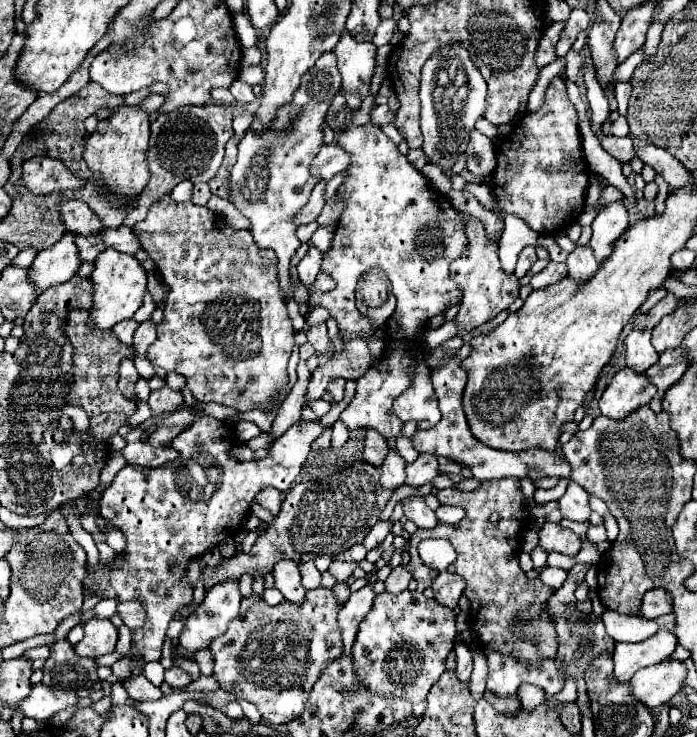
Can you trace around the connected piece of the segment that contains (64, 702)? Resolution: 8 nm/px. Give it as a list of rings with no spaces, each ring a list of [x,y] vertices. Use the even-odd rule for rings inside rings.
[[[43,683],[31,685],[31,693],[19,703],[19,709],[25,717],[47,721],[57,711],[77,703],[75,691],[61,691],[57,687],[47,687]]]

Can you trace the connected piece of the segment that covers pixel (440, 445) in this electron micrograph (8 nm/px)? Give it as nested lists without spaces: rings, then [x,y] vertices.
[[[449,357],[447,363],[441,369],[431,369],[431,379],[433,379],[433,387],[439,399],[439,409],[441,409],[441,421],[427,429],[427,431],[417,431],[413,435],[413,445],[419,453],[433,453],[433,455],[443,455],[455,463],[459,463],[461,467],[469,467],[473,477],[479,481],[487,481],[487,479],[507,479],[507,477],[529,477],[529,469],[541,469],[547,477],[559,477],[565,479],[571,475],[571,465],[567,463],[565,457],[557,455],[555,451],[547,451],[547,449],[529,449],[529,451],[497,451],[491,449],[487,445],[483,445],[481,441],[473,439],[465,413],[463,413],[463,405],[461,405],[461,395],[463,395],[463,387],[465,387],[465,371],[461,371],[461,365],[455,361],[455,357]]]

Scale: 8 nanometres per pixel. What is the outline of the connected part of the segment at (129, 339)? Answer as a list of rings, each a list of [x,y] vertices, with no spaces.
[[[125,321],[125,323],[117,323],[117,327],[115,327],[115,333],[117,333],[117,337],[123,341],[123,343],[133,343],[133,333],[135,333],[135,329],[139,327],[139,323],[137,321]]]

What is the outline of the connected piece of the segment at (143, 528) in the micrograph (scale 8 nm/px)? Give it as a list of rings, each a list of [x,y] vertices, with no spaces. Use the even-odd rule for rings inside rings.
[[[197,413],[191,425],[173,439],[173,449],[179,453],[175,463],[153,471],[125,465],[117,473],[113,485],[99,501],[99,513],[123,531],[127,545],[111,563],[87,567],[83,589],[97,597],[117,599],[119,603],[139,601],[143,605],[145,623],[133,631],[133,647],[127,653],[141,659],[131,677],[141,675],[145,663],[161,659],[165,631],[175,611],[193,601],[195,585],[185,577],[191,559],[237,535],[259,491],[267,487],[287,491],[301,471],[311,443],[325,429],[319,419],[299,419],[274,441],[265,458],[242,462],[229,455],[235,445],[235,431],[215,417]],[[175,567],[183,569],[183,577],[175,577]]]

